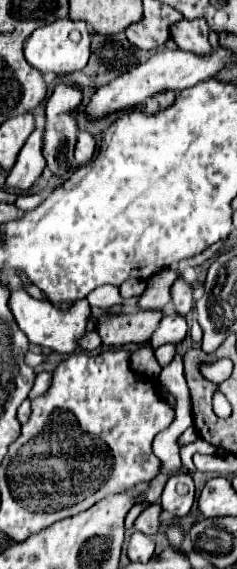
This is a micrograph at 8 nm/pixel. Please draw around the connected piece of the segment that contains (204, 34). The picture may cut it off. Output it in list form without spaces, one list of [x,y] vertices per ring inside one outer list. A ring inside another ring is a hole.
[[[198,18],[198,20],[180,20],[176,24],[172,24],[170,28],[170,38],[174,38],[174,42],[180,48],[186,48],[190,52],[210,52],[210,44],[208,44],[208,24],[206,20]]]

